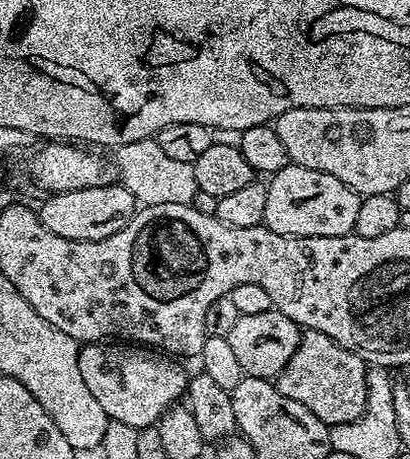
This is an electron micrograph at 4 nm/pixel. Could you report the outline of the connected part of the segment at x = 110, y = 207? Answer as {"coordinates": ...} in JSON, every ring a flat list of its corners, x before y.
{"coordinates":[[121,183,102,185,101,187,85,187,81,191,65,191,52,193,46,198,43,206,38,206,37,212,45,231,53,231,53,235,61,235,61,239,77,239,78,241,100,241,109,239,109,235,117,235,133,219,137,211,137,202,133,194]]}

